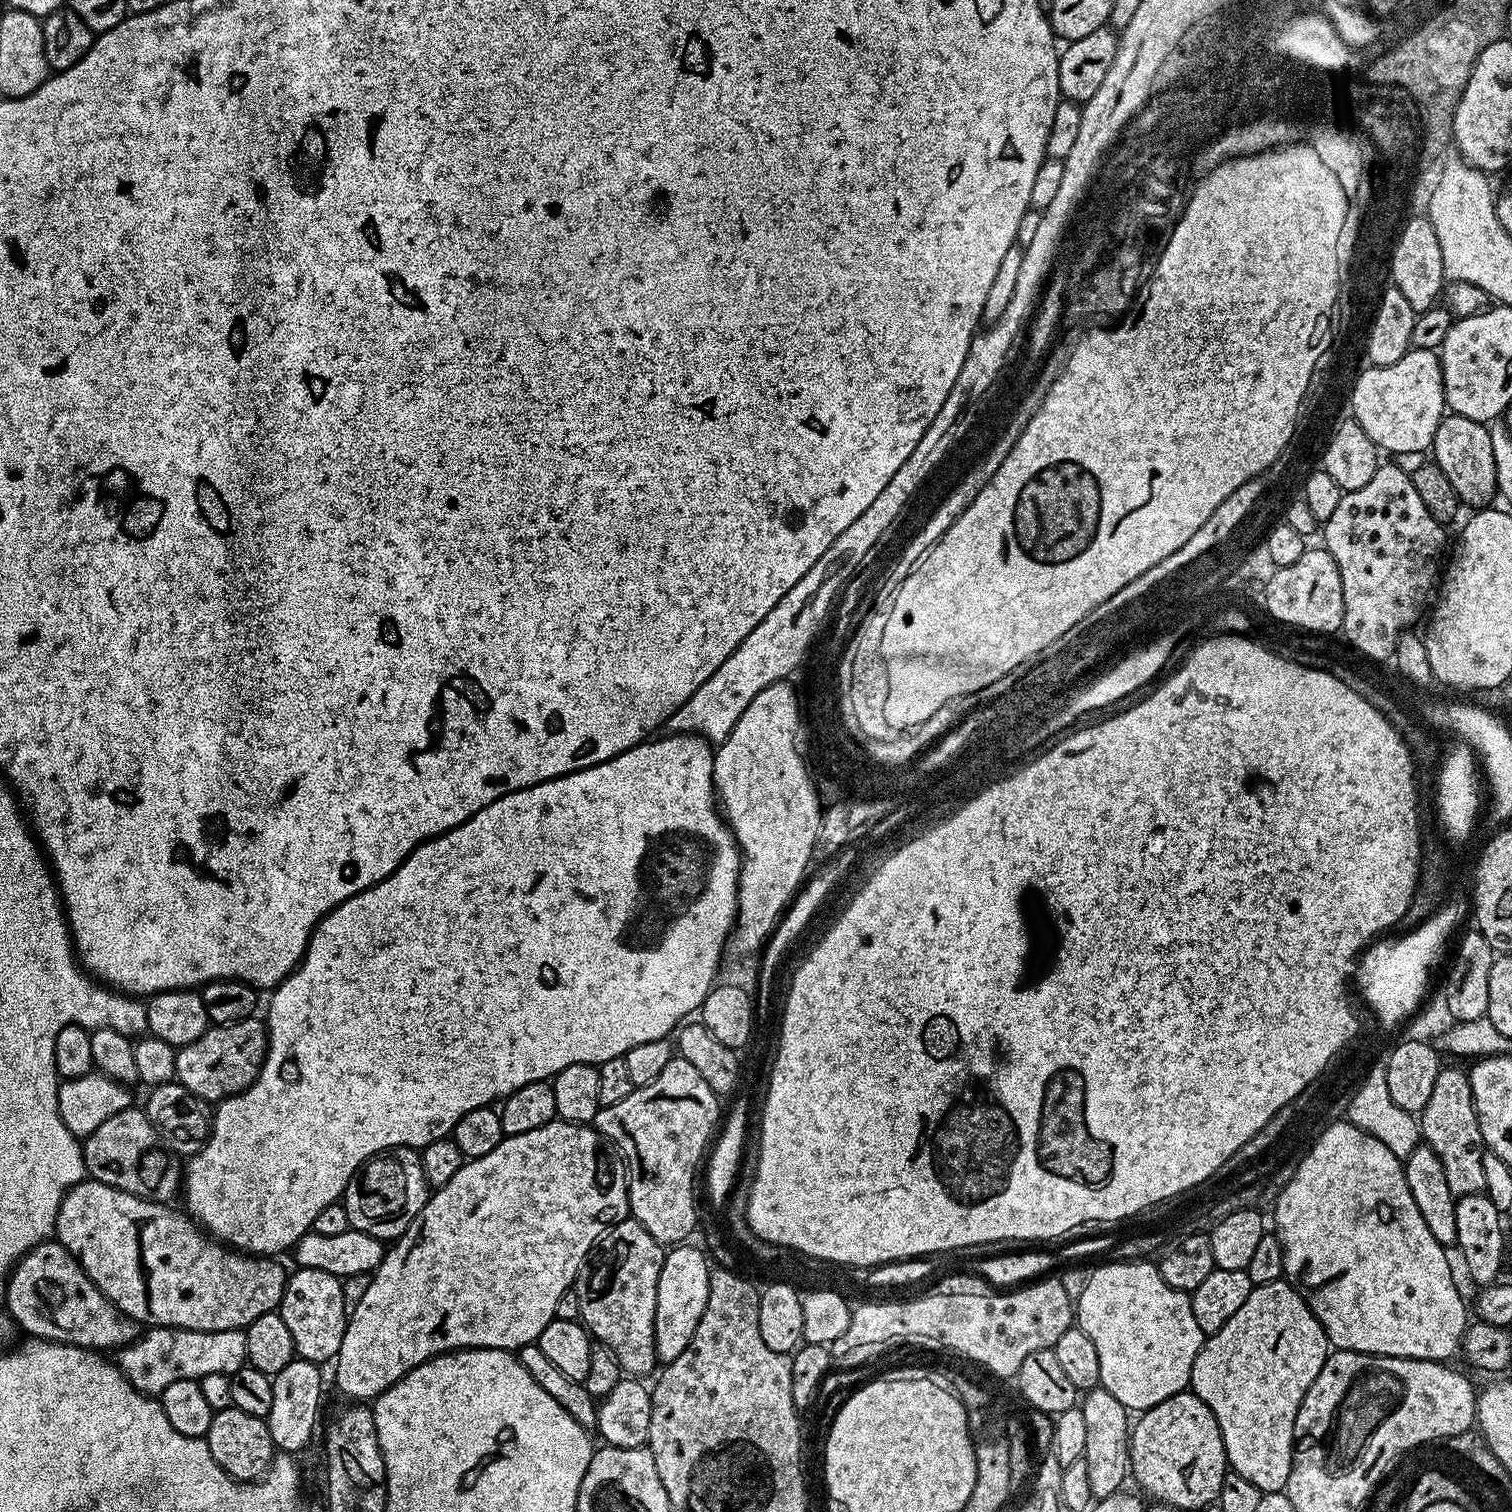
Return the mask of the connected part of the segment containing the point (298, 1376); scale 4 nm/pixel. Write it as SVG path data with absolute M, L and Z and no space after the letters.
M291 1360L277 1376L272 1377L274 1402L266 1417L270 1438L281 1453L297 1454L312 1440L316 1432L316 1419L320 1416L320 1395L324 1388L320 1385L321 1369L308 1360Z

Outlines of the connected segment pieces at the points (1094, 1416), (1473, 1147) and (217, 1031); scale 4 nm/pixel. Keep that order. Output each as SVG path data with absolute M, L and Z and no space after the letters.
M1099 1386L1083 1393L1079 1407L1082 1418L1086 1418L1086 1450L1083 1460L1090 1473L1090 1494L1099 1501L1119 1493L1125 1487L1124 1479L1129 1479L1130 1412L1122 1406L1122 1402L1118 1402L1118 1398L1114 1398L1114 1394Z
M1441 1067L1434 1090L1430 1093L1430 1102L1426 1102L1418 1119L1423 1143L1430 1145L1442 1162L1449 1193L1459 1198L1484 1192L1486 1174L1482 1170L1482 1158L1486 1149L1482 1130L1478 1126L1476 1107L1472 1104L1468 1072L1460 1068Z
M263 1019L209 1026L196 1042L176 1054L176 1080L202 1102L219 1102L247 1090L256 1080L268 1053L268 1029Z

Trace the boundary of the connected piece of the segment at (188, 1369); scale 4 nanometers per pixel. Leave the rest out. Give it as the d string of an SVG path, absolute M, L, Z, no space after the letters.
M149 1327L139 1340L126 1344L115 1353L114 1363L120 1373L145 1396L159 1397L166 1386L183 1380L201 1380L206 1374L233 1376L248 1359L246 1331L214 1330L195 1332L185 1328Z

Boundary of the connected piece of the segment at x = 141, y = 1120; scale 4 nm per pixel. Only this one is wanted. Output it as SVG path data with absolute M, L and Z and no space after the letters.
M133 1106L122 1110L122 1114L114 1114L114 1118L109 1118L108 1121L102 1122L102 1126L98 1126L98 1130L94 1130L94 1134L83 1137L82 1147L84 1150L84 1171L91 1179L102 1182L106 1186L114 1186L118 1190L122 1190L126 1194L134 1194L138 1198L143 1200L153 1200L155 1204L168 1204L172 1202L172 1199L179 1197L182 1192L182 1164L176 1161L176 1156L172 1152L167 1152L166 1149L160 1148L160 1139L162 1139L161 1133L158 1131L155 1124L152 1123L152 1119L148 1117L147 1111L143 1107Z

